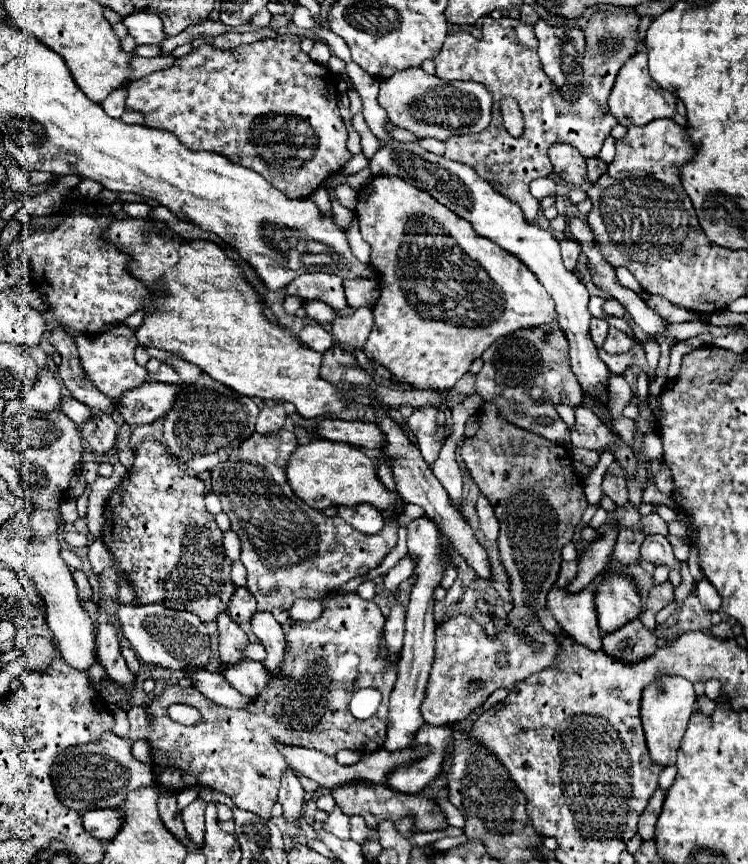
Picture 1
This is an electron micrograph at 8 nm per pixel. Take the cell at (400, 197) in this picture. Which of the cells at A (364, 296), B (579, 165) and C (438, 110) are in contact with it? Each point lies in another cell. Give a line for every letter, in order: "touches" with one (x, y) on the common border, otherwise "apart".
A: touches (377, 295)
B: apart
C: apart

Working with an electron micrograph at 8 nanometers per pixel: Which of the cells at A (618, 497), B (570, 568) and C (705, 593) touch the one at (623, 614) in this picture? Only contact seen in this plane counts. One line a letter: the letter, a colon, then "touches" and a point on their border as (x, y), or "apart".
A: apart
B: apart
C: apart

